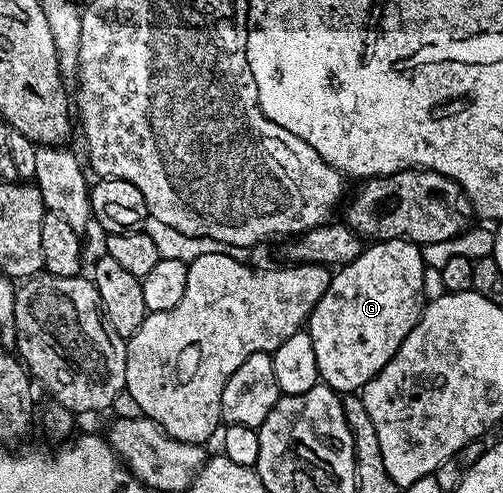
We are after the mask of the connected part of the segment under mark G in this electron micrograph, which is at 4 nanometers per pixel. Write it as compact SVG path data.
M379 240L363 247L352 263L341 265L331 275L328 290L320 302L316 302L308 321L321 383L339 394L357 393L394 357L412 326L422 317L426 300L424 270L428 266L427 261L422 261L422 252L423 249L411 240Z

